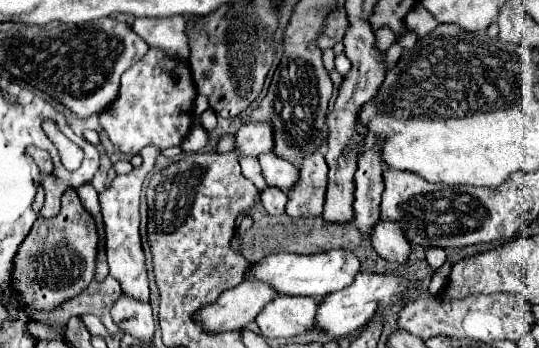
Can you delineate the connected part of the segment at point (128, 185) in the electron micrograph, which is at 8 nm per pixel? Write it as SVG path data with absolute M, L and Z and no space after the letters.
M147 146L141 150L143 166L131 170L125 176L115 176L115 180L99 194L101 214L105 222L105 236L107 236L107 262L109 262L109 274L121 282L121 288L125 294L133 298L149 298L149 278L147 278L147 266L145 266L145 254L141 246L141 234L139 234L139 202L141 202L141 188L147 178L147 174L153 170L157 156L161 150L157 146Z

